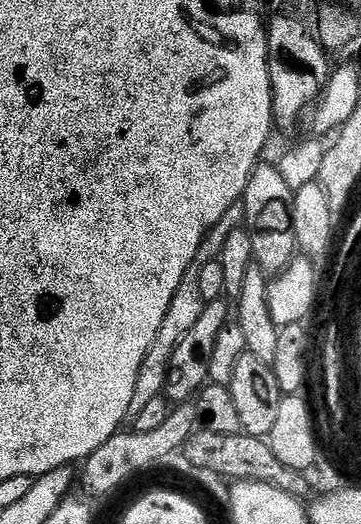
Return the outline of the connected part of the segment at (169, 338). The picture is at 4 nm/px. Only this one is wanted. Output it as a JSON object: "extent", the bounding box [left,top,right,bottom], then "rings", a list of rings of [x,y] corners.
{"extent":[127,200,244,422],"rings":[[[242,200],[235,202],[230,206],[230,211],[226,212],[226,216],[209,231],[209,234],[199,246],[198,256],[195,257],[195,260],[192,262],[192,268],[187,270],[186,276],[183,277],[183,283],[179,285],[178,290],[174,294],[170,311],[167,312],[166,318],[159,329],[159,334],[155,338],[155,342],[147,354],[146,360],[143,361],[142,368],[139,369],[138,383],[135,384],[134,388],[134,400],[130,402],[130,407],[127,412],[129,421],[134,422],[139,413],[146,408],[147,404],[150,404],[151,400],[161,397],[164,390],[165,374],[168,371],[168,367],[171,366],[173,350],[177,347],[178,341],[182,340],[183,336],[186,336],[186,334],[190,332],[191,327],[195,321],[198,320],[198,317],[200,317],[206,305],[200,296],[200,288],[198,288],[199,270],[204,264],[219,259],[222,248],[225,247],[227,237],[230,236],[230,233],[234,230],[243,227],[244,218],[244,202]]]}

